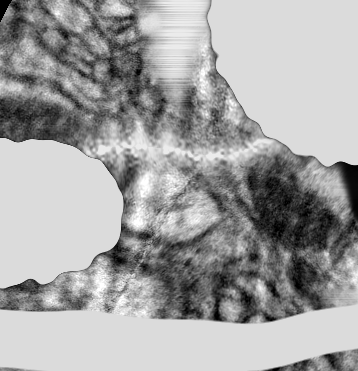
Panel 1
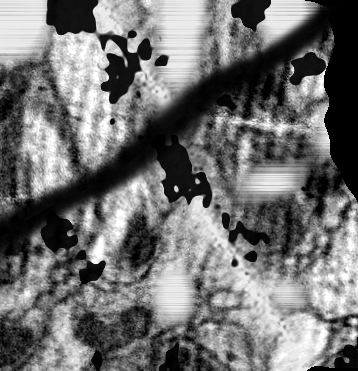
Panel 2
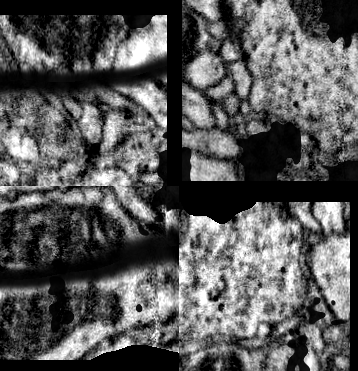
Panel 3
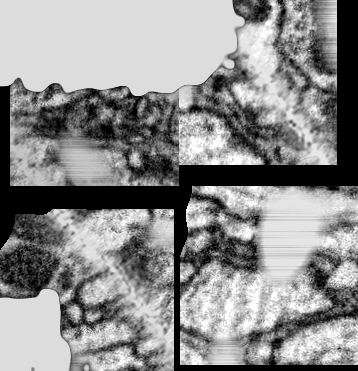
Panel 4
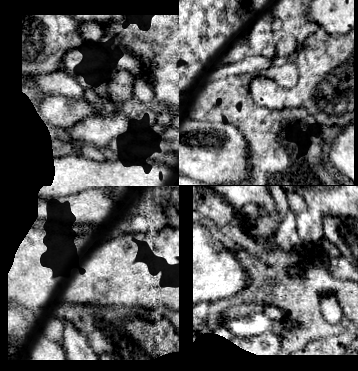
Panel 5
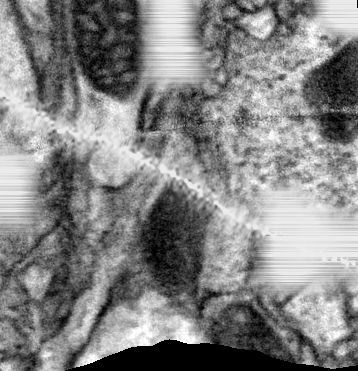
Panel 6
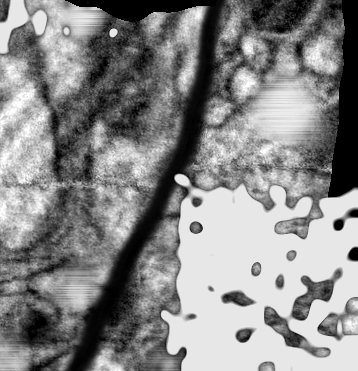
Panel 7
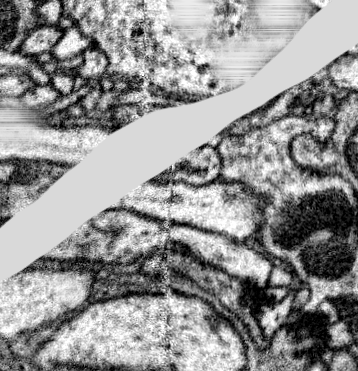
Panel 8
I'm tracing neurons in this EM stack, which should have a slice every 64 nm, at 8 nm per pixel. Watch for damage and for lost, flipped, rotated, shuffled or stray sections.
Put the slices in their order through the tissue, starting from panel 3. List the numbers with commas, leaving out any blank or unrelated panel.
3, 6, 1, 7, 8, 5, 4, 2

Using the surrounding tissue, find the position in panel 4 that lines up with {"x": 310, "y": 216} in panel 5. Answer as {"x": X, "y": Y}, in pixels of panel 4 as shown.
{"x": 298, "y": 93}

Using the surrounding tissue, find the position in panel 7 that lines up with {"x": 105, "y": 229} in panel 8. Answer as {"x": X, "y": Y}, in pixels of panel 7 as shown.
{"x": 135, "y": 120}

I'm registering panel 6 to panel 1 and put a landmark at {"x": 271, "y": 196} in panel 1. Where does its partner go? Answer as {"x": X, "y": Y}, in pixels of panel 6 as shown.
{"x": 169, "y": 216}

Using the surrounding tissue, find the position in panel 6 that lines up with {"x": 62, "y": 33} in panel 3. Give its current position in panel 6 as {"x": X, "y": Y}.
{"x": 167, "y": 229}

